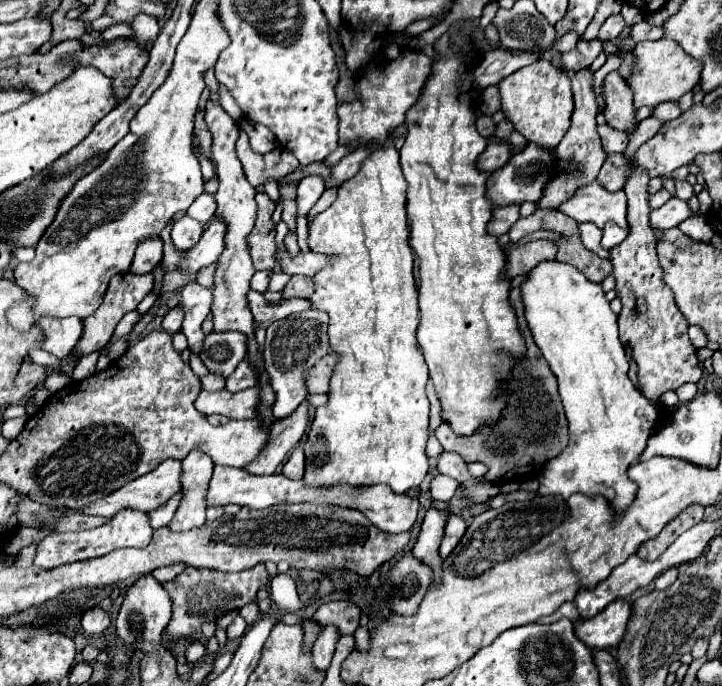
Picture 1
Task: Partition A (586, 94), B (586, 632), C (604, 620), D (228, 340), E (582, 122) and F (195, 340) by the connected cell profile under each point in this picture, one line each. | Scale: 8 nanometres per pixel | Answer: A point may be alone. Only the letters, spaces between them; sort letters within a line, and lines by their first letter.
A E
B C
D
F

